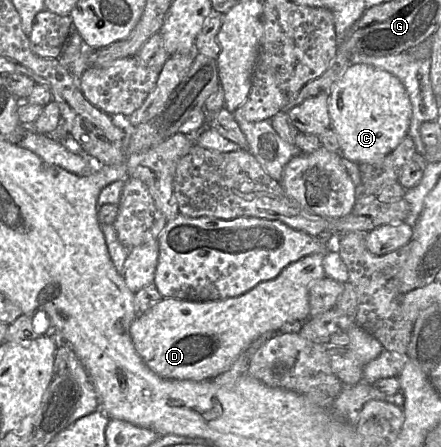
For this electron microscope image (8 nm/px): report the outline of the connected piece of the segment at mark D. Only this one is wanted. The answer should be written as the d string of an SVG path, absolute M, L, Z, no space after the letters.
M317 252L305 255L284 267L276 277L261 281L237 296L218 300L161 298L147 311L139 314L130 326L130 336L137 353L160 377L195 381L212 379L227 370L261 335L271 331L279 332L286 324L304 322L309 318L309 288L314 281L326 276L322 264L324 254Z

